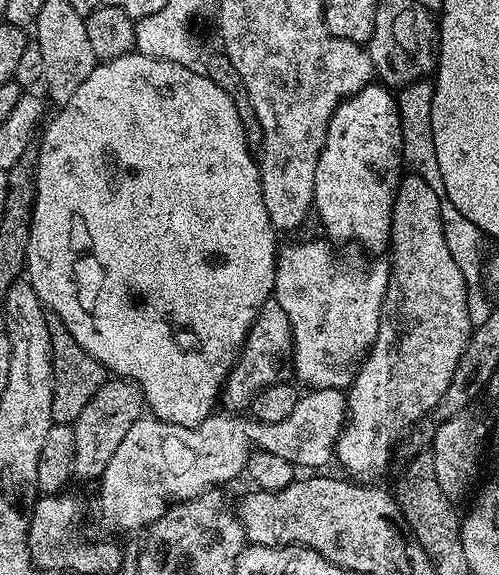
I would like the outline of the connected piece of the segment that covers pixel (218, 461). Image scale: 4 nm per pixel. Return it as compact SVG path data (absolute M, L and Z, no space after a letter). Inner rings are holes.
M341 388L322 389L321 391L309 390L307 393L301 394L298 405L294 405L294 413L290 413L290 417L285 417L283 421L274 421L273 423L260 423L251 417L241 417L236 413L213 413L208 418L201 421L196 427L187 427L186 425L174 425L167 423L155 417L141 417L138 421L134 421L134 425L130 425L126 437L118 444L118 450L115 451L114 457L110 457L110 465L106 465L106 469L100 475L98 486L100 486L100 515L112 527L117 527L120 531L136 531L146 529L151 523L156 521L158 517L162 517L170 506L170 501L179 501L182 499L193 499L198 497L204 491L211 491L219 488L220 483L228 483L231 479L236 479L239 475L245 474L248 458L252 456L255 450L265 451L266 453L274 453L277 457L286 457L286 461L290 461L297 468L300 467L316 467L312 469L324 469L329 462L334 459L336 449L336 441L340 438L340 432L344 430L344 424L348 418L348 401L345 392Z

